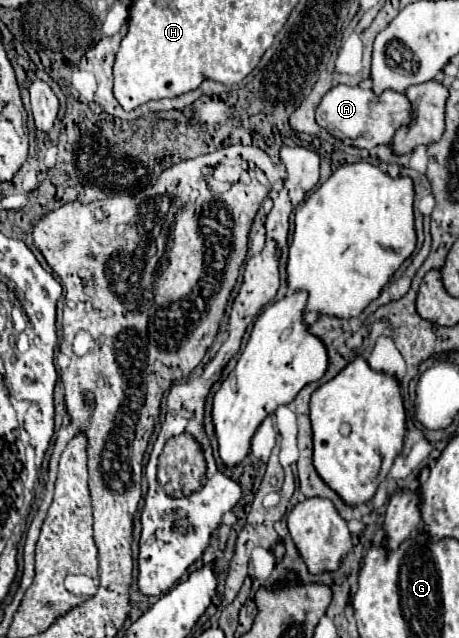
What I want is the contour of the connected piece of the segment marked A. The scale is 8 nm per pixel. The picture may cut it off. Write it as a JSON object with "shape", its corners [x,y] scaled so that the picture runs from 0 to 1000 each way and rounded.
{"shape":[[[734,133],[725,136],[691,168],[691,193],[712,202],[730,218],[782,234],[813,234],[821,227],[847,227],[861,205],[895,193],[895,165],[878,146],[839,143],[817,149],[808,139]]]}

